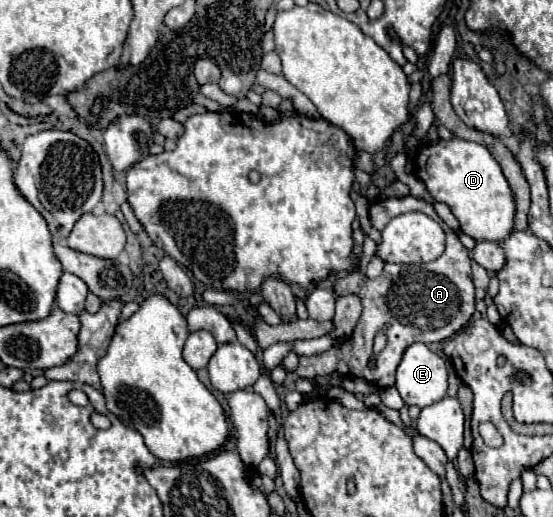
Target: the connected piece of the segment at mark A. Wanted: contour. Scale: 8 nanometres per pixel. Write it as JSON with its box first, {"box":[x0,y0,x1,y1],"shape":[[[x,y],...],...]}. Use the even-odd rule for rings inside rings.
{"box":[296,195,474,387],"shape":[[[410,195],[404,199],[376,201],[376,203],[370,203],[370,223],[376,229],[384,229],[388,221],[392,221],[400,213],[410,213],[410,211],[422,211],[442,225],[446,233],[446,251],[436,261],[426,263],[426,265],[388,265],[386,263],[384,271],[374,281],[364,279],[360,271],[352,271],[344,279],[338,279],[334,285],[338,295],[348,295],[350,283],[362,283],[356,289],[364,305],[358,325],[354,327],[354,333],[350,335],[350,339],[342,341],[328,353],[322,353],[316,357],[300,357],[296,375],[312,379],[312,377],[330,375],[338,371],[342,375],[362,377],[376,387],[378,385],[390,387],[394,385],[394,375],[396,375],[398,363],[402,361],[402,353],[406,351],[406,347],[410,347],[410,343],[426,343],[426,345],[440,343],[444,339],[450,339],[470,321],[474,313],[474,283],[470,275],[470,257],[468,257],[466,247],[460,243],[458,235],[438,217],[432,205]],[[384,325],[390,325],[386,349],[380,355],[376,355],[374,365],[370,365],[372,339],[376,331]]]}

